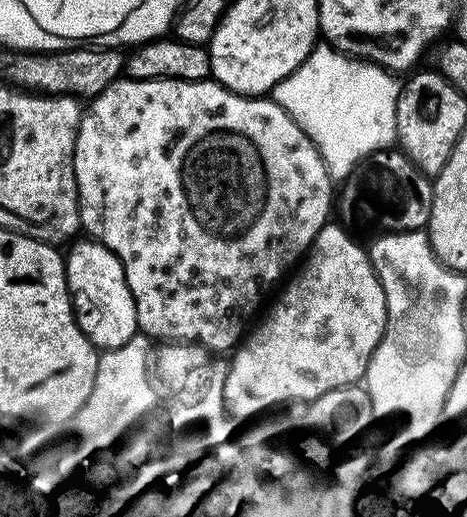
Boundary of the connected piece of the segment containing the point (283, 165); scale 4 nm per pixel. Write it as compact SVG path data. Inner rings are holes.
M121 78L106 86L106 90L102 90L102 94L89 104L92 105L89 108L87 105L86 111L80 117L80 126L76 129L74 150L76 185L80 191L80 226L91 239L100 241L120 259L125 270L126 282L136 303L139 331L153 341L158 340L157 342L198 344L212 354L231 353L253 327L254 321L261 315L266 301L273 295L277 285L293 271L294 266L301 263L302 257L312 247L318 230L322 230L325 224L329 223L331 216L328 215L331 212L333 215L334 181L332 175L328 173L328 167L324 165L318 154L316 143L293 122L292 115L282 105L277 104L275 99L239 96L211 78L207 80Z

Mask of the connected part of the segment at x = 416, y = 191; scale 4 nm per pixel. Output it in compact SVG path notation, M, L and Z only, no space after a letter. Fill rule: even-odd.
M399 150L376 152L361 160L356 169L342 181L338 192L338 216L345 225L359 220L380 228L381 233L418 232L428 227L432 205L432 180L419 172Z

